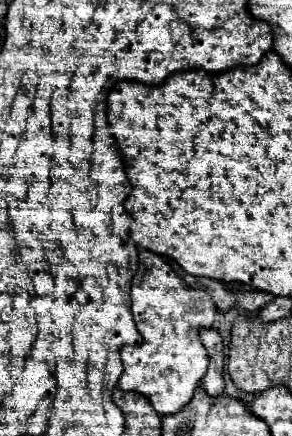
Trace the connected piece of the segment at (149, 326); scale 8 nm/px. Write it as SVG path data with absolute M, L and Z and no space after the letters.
M141 250L139 270L131 280L131 312L143 336L143 344L125 346L121 350L123 374L119 378L119 388L125 392L139 392L161 416L179 412L191 402L195 388L205 376L209 358L199 340L199 330L203 324L215 326L219 308L205 290L187 286L165 258Z

